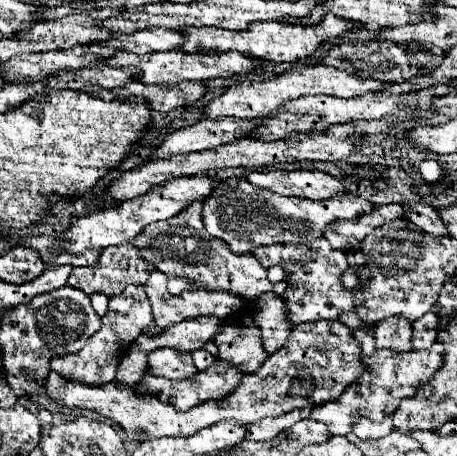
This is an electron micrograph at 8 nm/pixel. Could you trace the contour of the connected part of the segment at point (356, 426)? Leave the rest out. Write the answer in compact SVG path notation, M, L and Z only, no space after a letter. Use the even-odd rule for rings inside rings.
M391 417L383 419L379 423L369 421L369 419L357 419L357 421L353 421L351 429L359 439L381 439L393 431L393 425L391 425Z

